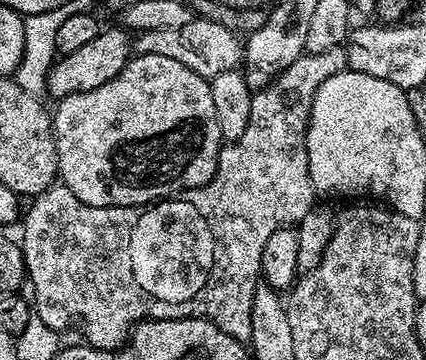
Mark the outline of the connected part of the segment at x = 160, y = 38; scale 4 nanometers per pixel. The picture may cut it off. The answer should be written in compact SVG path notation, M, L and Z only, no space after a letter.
M193 17L190 24L182 28L158 28L157 30L141 30L135 35L134 50L136 54L150 56L167 56L170 60L178 60L190 68L190 72L198 72L198 76L212 79L218 72L230 72L243 63L244 49L237 31L226 28L209 18Z

